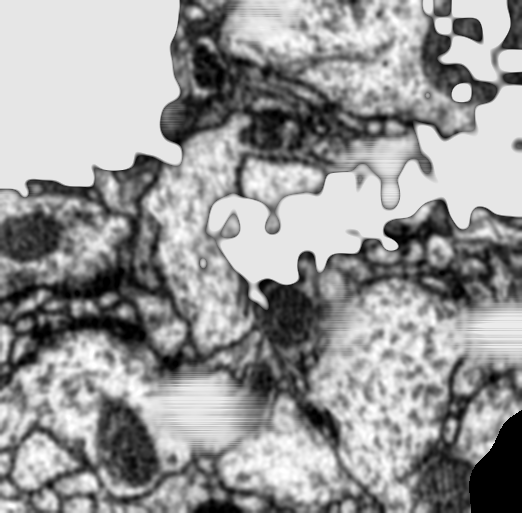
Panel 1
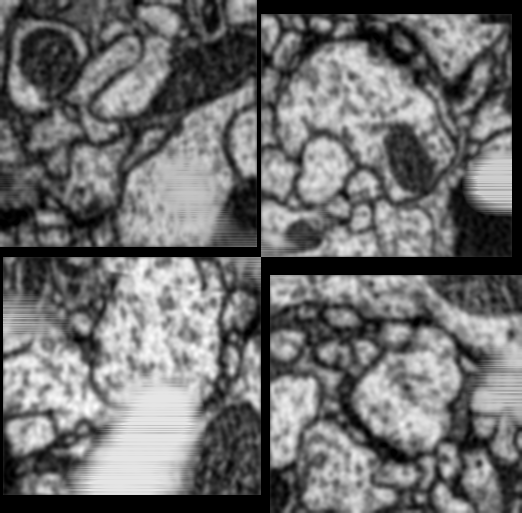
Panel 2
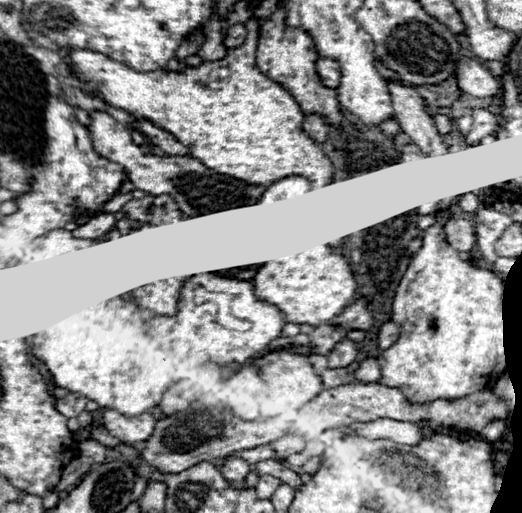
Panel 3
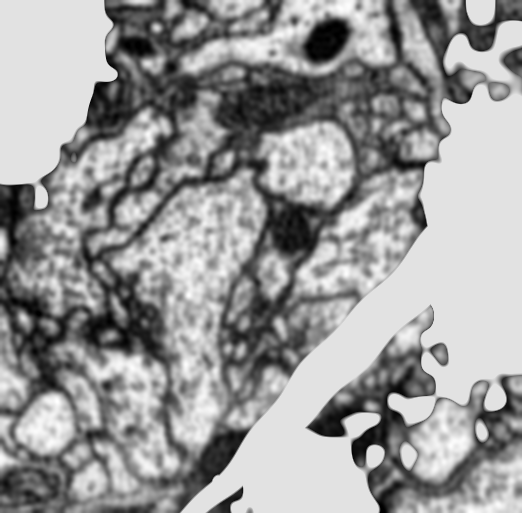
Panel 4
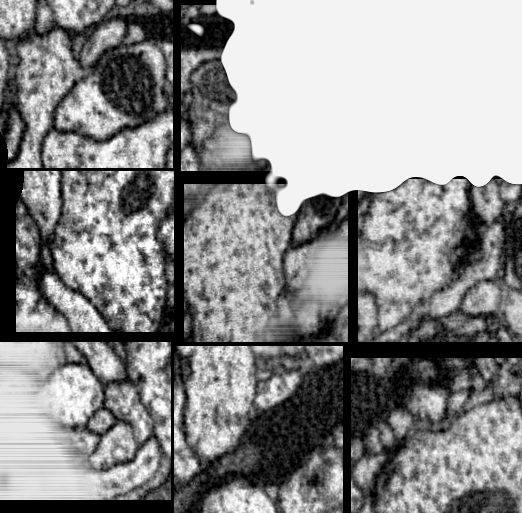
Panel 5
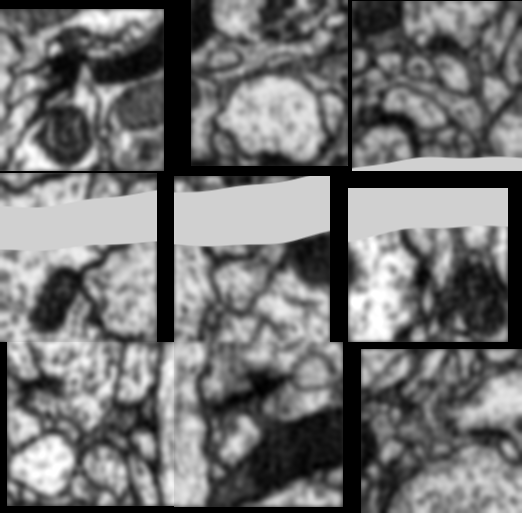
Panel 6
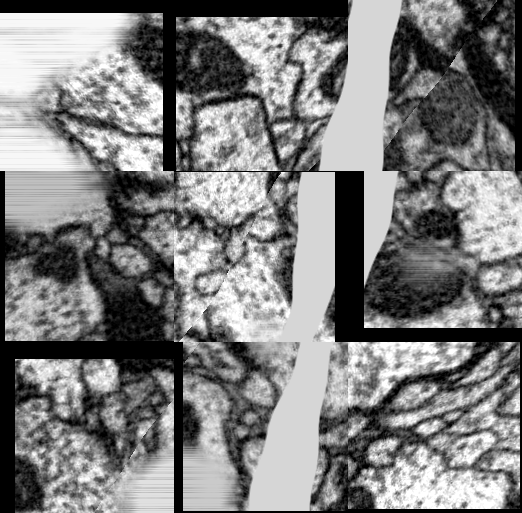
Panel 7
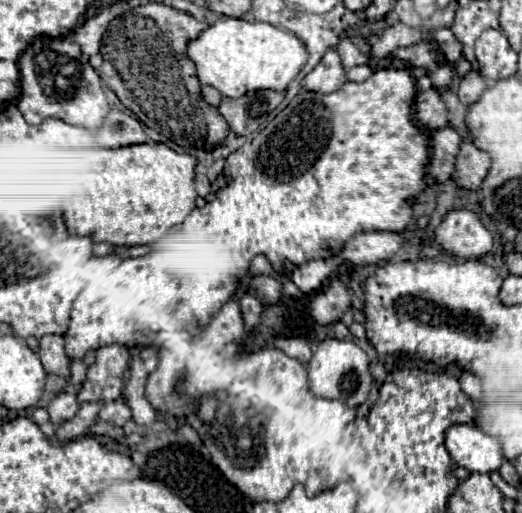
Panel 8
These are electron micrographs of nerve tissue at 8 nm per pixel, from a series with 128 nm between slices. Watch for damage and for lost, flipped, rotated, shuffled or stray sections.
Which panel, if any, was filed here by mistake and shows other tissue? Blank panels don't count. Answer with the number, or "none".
none

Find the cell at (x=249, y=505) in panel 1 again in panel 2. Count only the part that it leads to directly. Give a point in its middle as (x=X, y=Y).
(x=29, y=435)

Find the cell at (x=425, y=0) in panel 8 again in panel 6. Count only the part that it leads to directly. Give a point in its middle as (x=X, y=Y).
(x=392, y=61)

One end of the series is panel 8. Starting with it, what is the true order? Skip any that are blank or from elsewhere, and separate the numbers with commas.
8, 7, 6, 5, 4, 3, 2, 1

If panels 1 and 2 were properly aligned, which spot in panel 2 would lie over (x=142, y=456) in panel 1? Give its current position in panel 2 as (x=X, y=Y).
(x=416, y=157)

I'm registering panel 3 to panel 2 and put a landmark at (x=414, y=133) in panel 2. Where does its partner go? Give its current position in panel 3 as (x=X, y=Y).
(x=98, y=38)

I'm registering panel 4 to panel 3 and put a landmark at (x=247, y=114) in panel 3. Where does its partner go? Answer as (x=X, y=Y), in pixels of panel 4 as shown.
(x=190, y=239)

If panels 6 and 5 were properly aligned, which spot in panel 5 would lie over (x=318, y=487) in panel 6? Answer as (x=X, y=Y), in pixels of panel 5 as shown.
(x=338, y=437)

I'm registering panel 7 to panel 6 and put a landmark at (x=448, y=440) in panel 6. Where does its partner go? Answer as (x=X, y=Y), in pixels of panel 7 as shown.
(x=162, y=432)

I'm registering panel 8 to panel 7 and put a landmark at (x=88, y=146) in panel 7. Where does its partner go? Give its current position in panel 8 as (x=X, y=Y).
(x=105, y=335)

